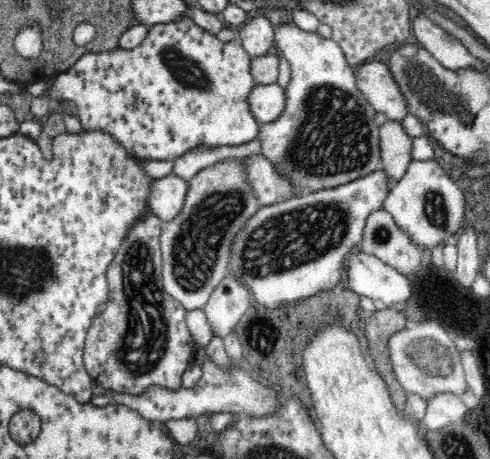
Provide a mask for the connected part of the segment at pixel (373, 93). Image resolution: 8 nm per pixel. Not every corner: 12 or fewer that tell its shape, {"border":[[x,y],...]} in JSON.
{"border":[[390,63],[361,64],[358,85],[378,112],[403,120],[409,98]]}

